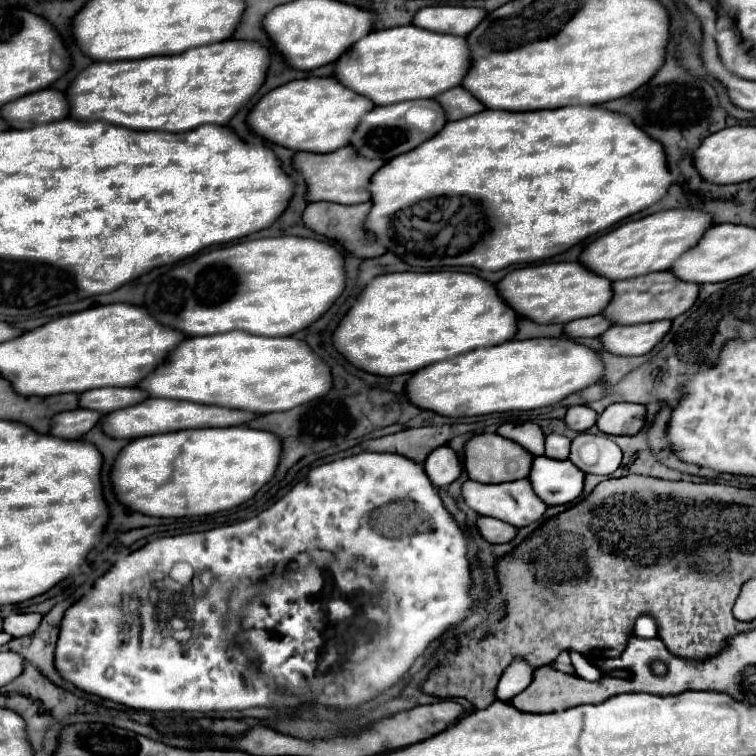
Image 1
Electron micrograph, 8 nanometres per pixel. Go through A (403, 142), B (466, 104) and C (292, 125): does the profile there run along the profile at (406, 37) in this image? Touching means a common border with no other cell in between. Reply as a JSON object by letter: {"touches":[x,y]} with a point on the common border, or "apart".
{"A":{"touches":[403,101]},"B":{"touches":[446,90]},"C":{"touches":[353,90]}}

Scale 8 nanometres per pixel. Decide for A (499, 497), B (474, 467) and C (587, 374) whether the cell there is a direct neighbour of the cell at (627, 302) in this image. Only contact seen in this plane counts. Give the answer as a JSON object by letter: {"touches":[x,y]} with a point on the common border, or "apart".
{"A":"apart","B":"apart","C":"apart"}

